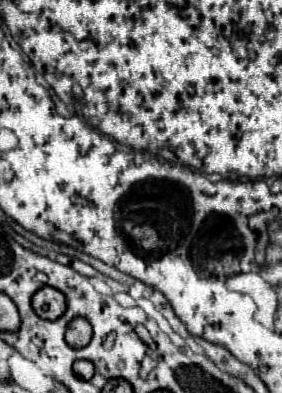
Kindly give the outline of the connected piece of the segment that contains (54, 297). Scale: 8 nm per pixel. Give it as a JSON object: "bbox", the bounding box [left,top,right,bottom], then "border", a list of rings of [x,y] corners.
{"bbox":[32,285,66,321],"border":[[[44,285],[44,287],[40,287],[34,293],[32,307],[34,307],[38,317],[54,321],[54,319],[58,319],[66,311],[66,299],[64,299],[64,295],[58,289]]]}

